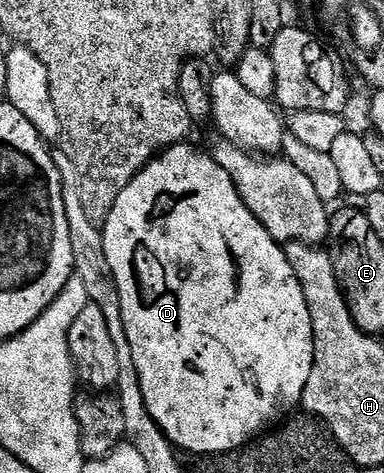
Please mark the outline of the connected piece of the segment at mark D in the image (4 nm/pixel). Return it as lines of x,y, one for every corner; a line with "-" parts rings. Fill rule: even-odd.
187,142
177,143
175,147
168,148
153,159
143,171
139,171
130,185
126,185
122,193
118,193
114,205
108,210
108,219
102,225
102,232
106,258
113,270
114,281
117,282
118,297
121,298
126,336
130,341
142,397
146,401
146,409
150,409
150,417
154,417
164,436
181,452
193,451
196,455
215,457
253,442
273,425
287,420
295,412
292,410
301,406
314,361
314,337
310,309
306,305
302,285
288,260
287,250
274,237
270,237
258,217
254,217
254,213
246,209
230,173
226,173
222,165
213,161
211,154
204,152
203,155
188,146

